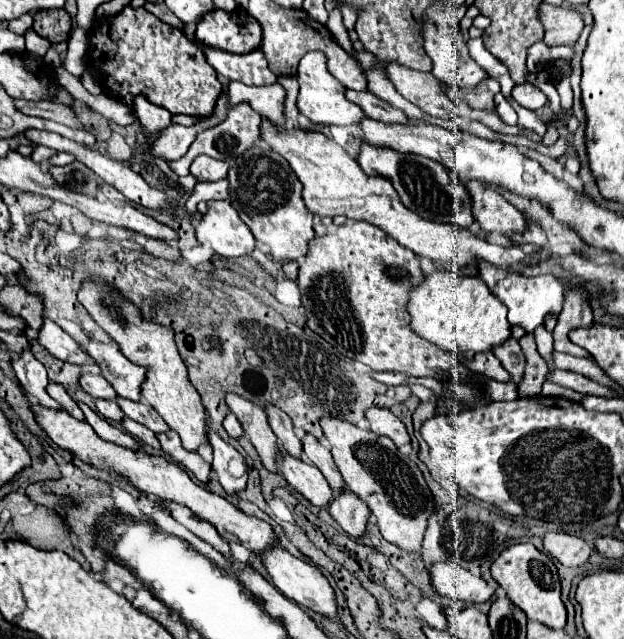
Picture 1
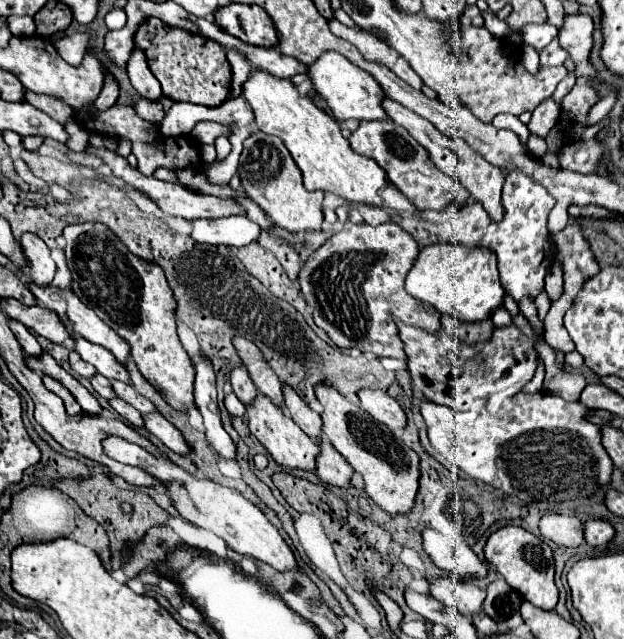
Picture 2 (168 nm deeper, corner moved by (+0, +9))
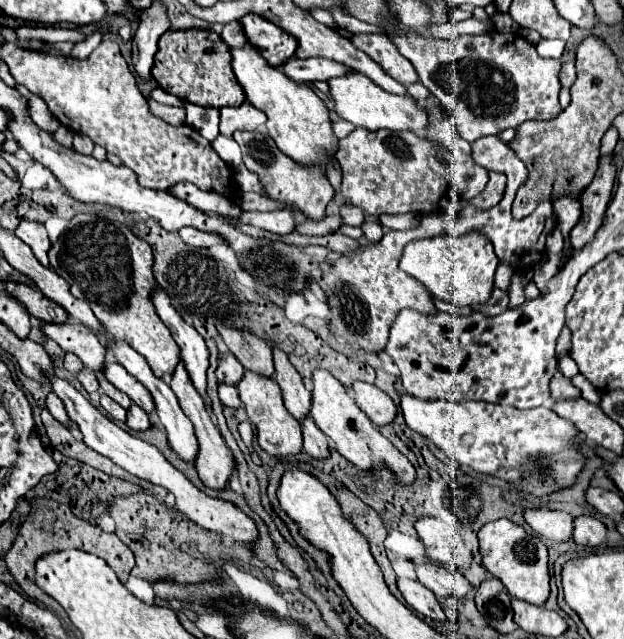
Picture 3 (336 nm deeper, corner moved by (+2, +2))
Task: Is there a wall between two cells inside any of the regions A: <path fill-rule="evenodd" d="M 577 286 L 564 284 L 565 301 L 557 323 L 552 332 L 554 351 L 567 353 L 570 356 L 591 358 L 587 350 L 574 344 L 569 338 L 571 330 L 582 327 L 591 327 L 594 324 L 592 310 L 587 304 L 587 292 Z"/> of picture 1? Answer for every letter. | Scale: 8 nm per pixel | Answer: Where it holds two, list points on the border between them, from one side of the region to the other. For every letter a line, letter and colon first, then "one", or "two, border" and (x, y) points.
A: one

